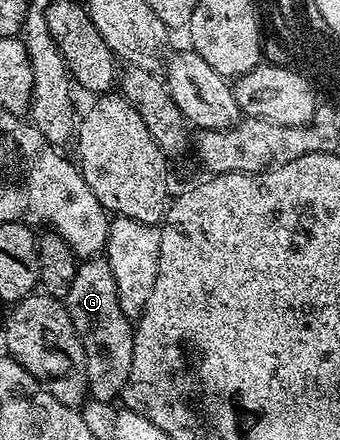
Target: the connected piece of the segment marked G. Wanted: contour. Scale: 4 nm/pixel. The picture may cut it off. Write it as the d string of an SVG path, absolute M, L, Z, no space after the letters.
M88 258L79 265L74 280L70 282L66 307L84 347L91 399L111 404L123 393L128 381L134 350L134 324L118 306L118 290L107 259Z

